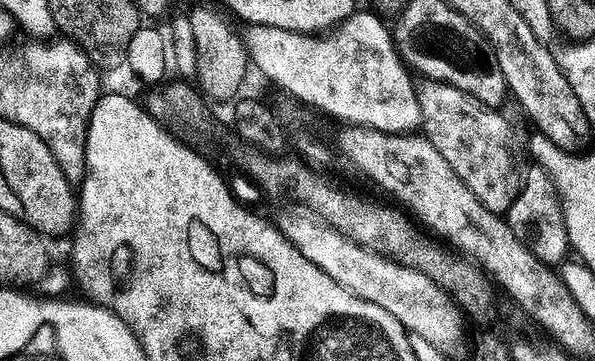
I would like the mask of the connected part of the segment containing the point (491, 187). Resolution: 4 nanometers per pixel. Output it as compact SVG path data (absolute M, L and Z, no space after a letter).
M420 79L415 84L415 93L423 119L422 135L435 147L437 154L441 154L441 158L453 166L457 178L469 186L471 193L489 211L506 213L513 195L512 188L509 188L513 160L503 158L502 154L513 150L513 142L511 128L502 116L502 111L485 108L480 100L474 100L469 94L457 90L457 86L436 80Z

